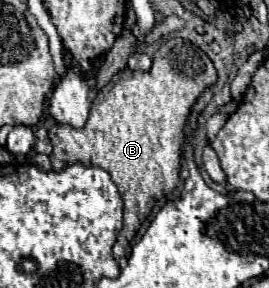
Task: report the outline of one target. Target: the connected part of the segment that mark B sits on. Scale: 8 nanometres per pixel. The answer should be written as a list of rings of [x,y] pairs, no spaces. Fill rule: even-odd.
[[[180,37],[164,41],[154,53],[148,73],[122,71],[112,83],[98,91],[92,101],[90,117],[82,129],[54,125],[48,131],[52,143],[52,169],[62,171],[62,163],[100,165],[106,169],[124,199],[124,229],[120,233],[132,241],[156,201],[172,193],[178,185],[186,119],[196,99],[212,87],[216,79],[216,67],[202,49]]]

